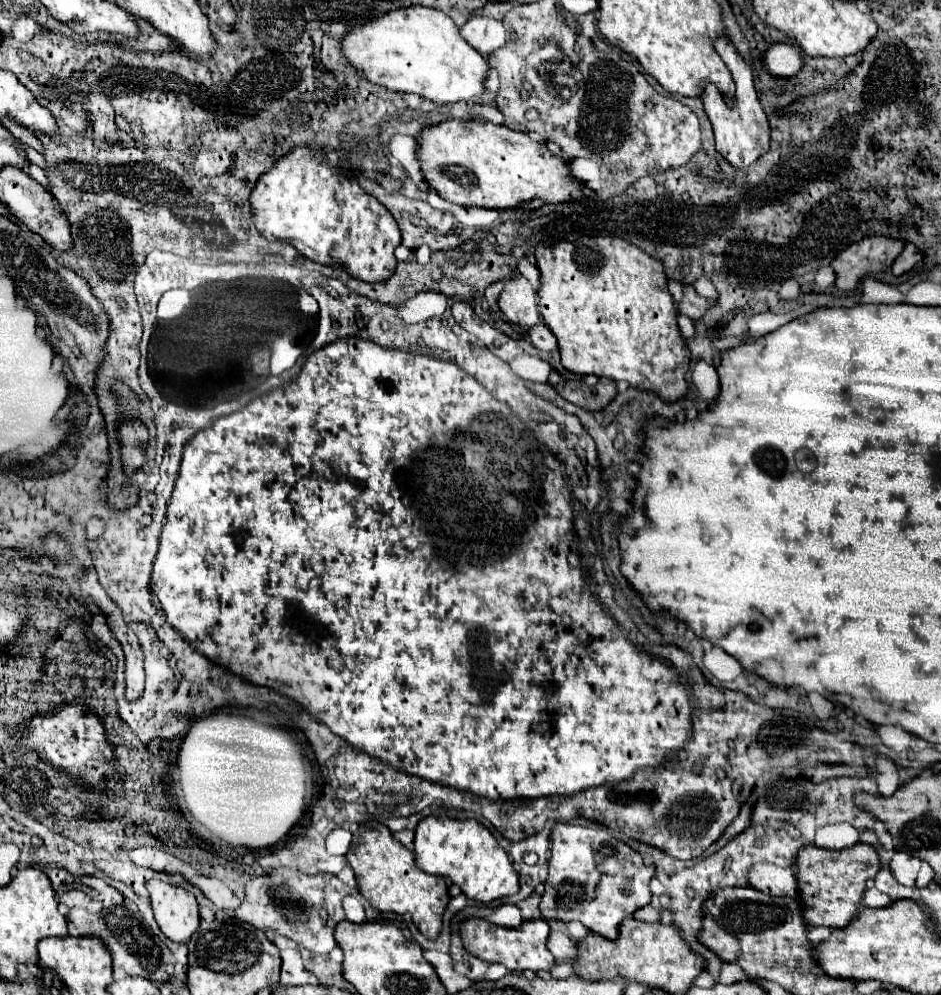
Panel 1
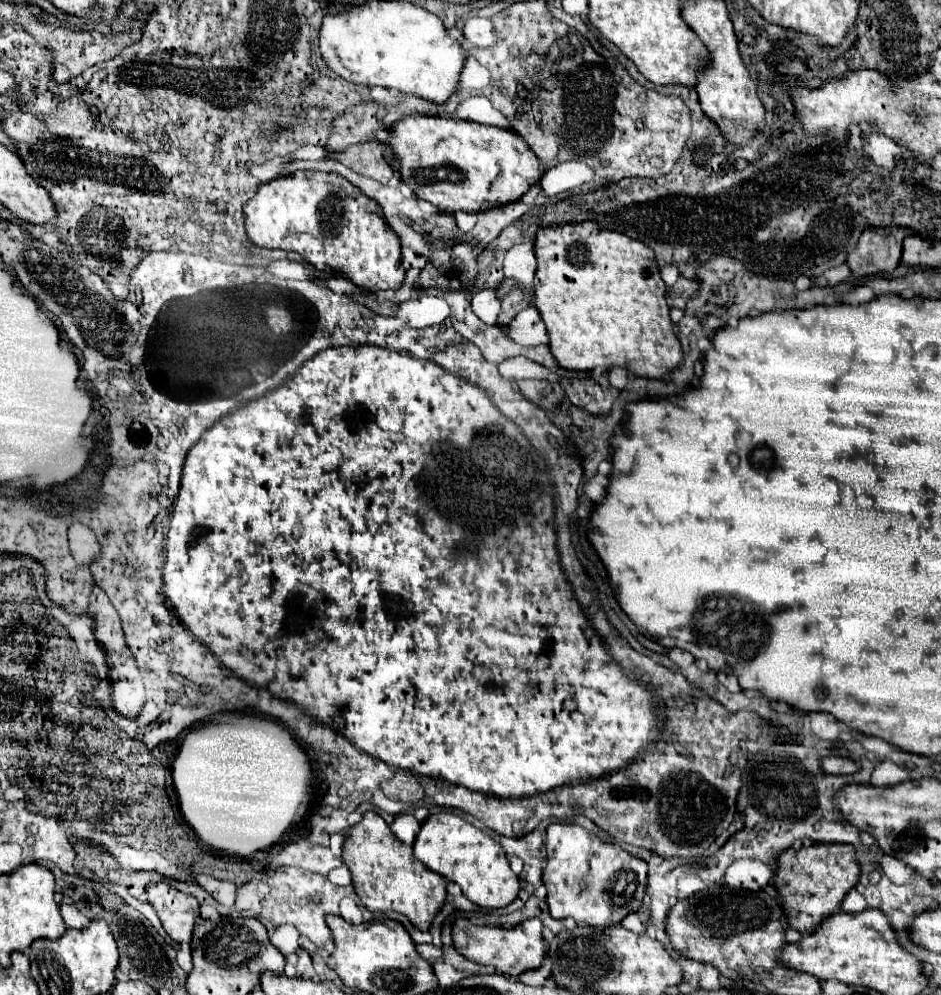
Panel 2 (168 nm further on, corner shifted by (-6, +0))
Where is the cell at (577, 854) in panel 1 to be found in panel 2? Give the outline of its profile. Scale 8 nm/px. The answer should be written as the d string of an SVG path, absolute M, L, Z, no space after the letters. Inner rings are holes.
M553 823L547 827L547 865L543 869L543 885L547 889L547 903L551 905L549 913L553 919L573 917L577 925L589 925L595 929L607 929L619 923L625 915L639 911L645 887L647 887L647 863L631 857L625 849L615 843L603 843L597 835L573 823Z

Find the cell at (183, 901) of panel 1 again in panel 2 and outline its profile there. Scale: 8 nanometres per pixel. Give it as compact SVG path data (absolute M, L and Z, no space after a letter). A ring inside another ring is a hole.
M149 883L147 901L161 919L163 929L177 943L189 943L193 925L199 917L199 903L193 895L181 893L167 883Z

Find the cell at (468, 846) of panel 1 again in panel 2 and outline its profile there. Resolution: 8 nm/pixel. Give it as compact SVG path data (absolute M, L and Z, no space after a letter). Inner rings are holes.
M433 813L421 825L413 843L413 855L431 871L461 887L463 895L481 907L507 907L519 893L519 877L511 871L503 847L481 829L453 813Z

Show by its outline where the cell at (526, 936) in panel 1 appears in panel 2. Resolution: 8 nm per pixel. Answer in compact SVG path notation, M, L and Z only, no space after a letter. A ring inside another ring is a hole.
M459 917L453 923L451 933L453 933L455 947L463 957L479 965L491 965L503 975L517 977L529 969L539 967L541 961L545 959L541 929L543 929L543 923L539 919L527 919L507 929L507 927L479 927L479 925L473 925L469 919Z

